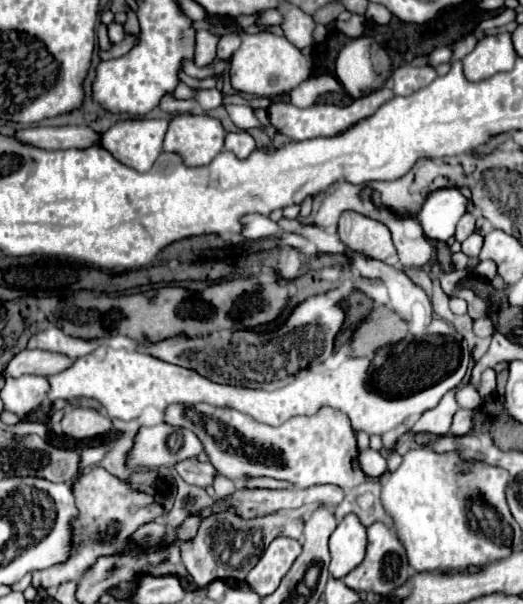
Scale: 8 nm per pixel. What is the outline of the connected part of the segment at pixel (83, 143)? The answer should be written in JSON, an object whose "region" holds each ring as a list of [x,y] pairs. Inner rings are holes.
{"region":[[[87,125],[79,127],[37,127],[17,133],[17,139],[41,149],[89,149],[101,147],[101,133]]]}

